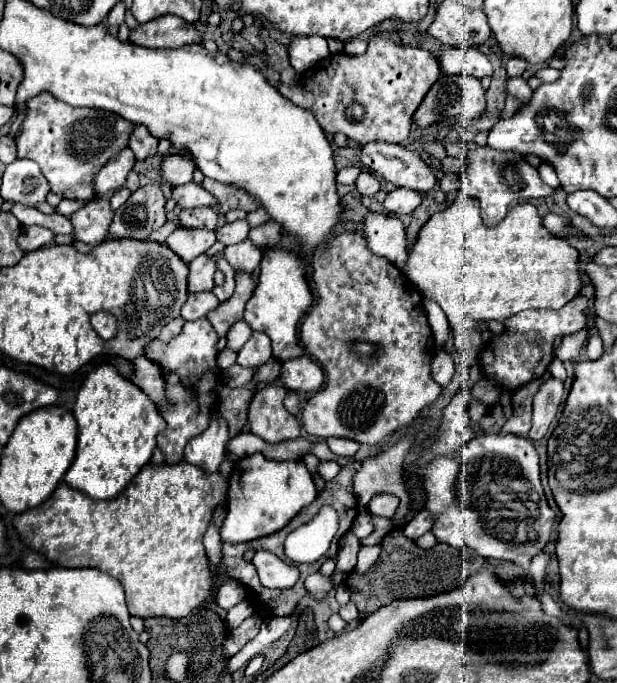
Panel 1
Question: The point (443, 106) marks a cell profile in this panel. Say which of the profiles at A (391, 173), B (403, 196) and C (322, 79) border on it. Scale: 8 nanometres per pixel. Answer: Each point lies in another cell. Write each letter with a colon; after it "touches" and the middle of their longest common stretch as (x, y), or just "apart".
A: apart
B: apart
C: touches (423, 98)

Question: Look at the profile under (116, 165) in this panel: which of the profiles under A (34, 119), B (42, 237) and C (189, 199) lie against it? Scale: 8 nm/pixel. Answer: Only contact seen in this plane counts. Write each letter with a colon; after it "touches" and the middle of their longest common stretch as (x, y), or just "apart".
A: touches (103, 166)
B: apart
C: apart

